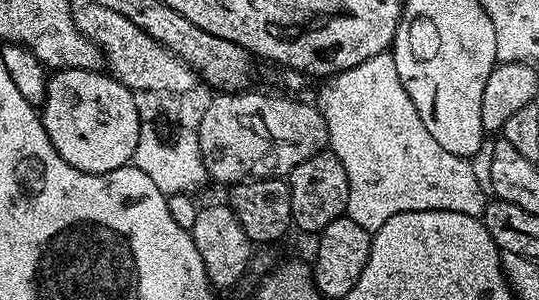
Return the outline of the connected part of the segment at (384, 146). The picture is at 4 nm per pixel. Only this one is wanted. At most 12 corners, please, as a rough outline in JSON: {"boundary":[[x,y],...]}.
{"boundary":[[390,51],[324,84],[346,215],[478,218],[466,157],[428,133]]}

